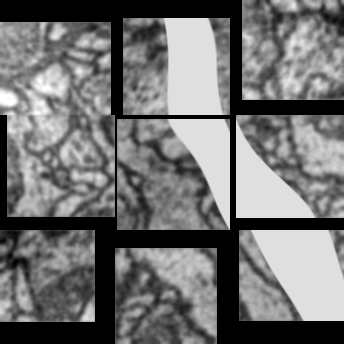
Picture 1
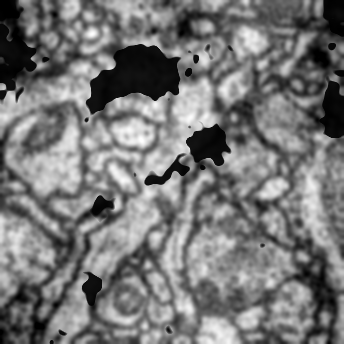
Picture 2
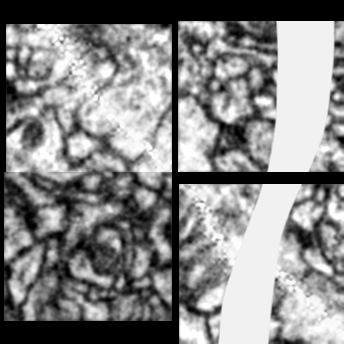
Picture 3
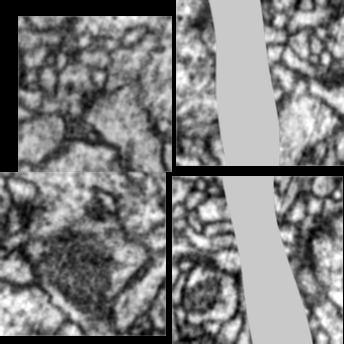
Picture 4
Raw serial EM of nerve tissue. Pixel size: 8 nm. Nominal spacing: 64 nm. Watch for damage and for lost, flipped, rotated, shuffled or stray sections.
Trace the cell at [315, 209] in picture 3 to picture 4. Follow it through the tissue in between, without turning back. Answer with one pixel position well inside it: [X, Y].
[22, 192]

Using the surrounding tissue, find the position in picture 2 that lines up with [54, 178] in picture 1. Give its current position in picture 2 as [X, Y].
[284, 186]

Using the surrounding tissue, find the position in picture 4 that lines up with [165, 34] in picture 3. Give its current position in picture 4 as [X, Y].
[163, 25]

